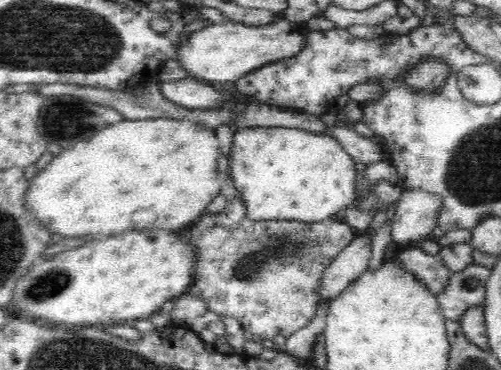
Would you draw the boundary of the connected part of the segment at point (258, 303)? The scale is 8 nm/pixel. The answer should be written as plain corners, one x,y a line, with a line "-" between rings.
241,198
229,200
226,206
227,208
222,212
219,212
219,214
203,214
202,217
193,224
191,240
199,247
199,252
197,252
195,280
193,280
193,284
189,287
188,293
190,295
201,296
201,298
205,299
205,303
207,303
209,310
218,313
220,316
232,316
241,323
241,326
245,331
249,331
253,335
259,335
263,339
273,339
280,334
287,338
291,336
291,334
295,334
297,330
301,330
301,328
308,323
309,318
315,316
315,313
317,312
316,286
318,285
320,274
332,259
339,255
345,247
349,247
349,244
355,239
353,228
347,222
336,220
335,218
325,219
320,223
295,222
291,220
255,221
248,216
245,202
243,202

